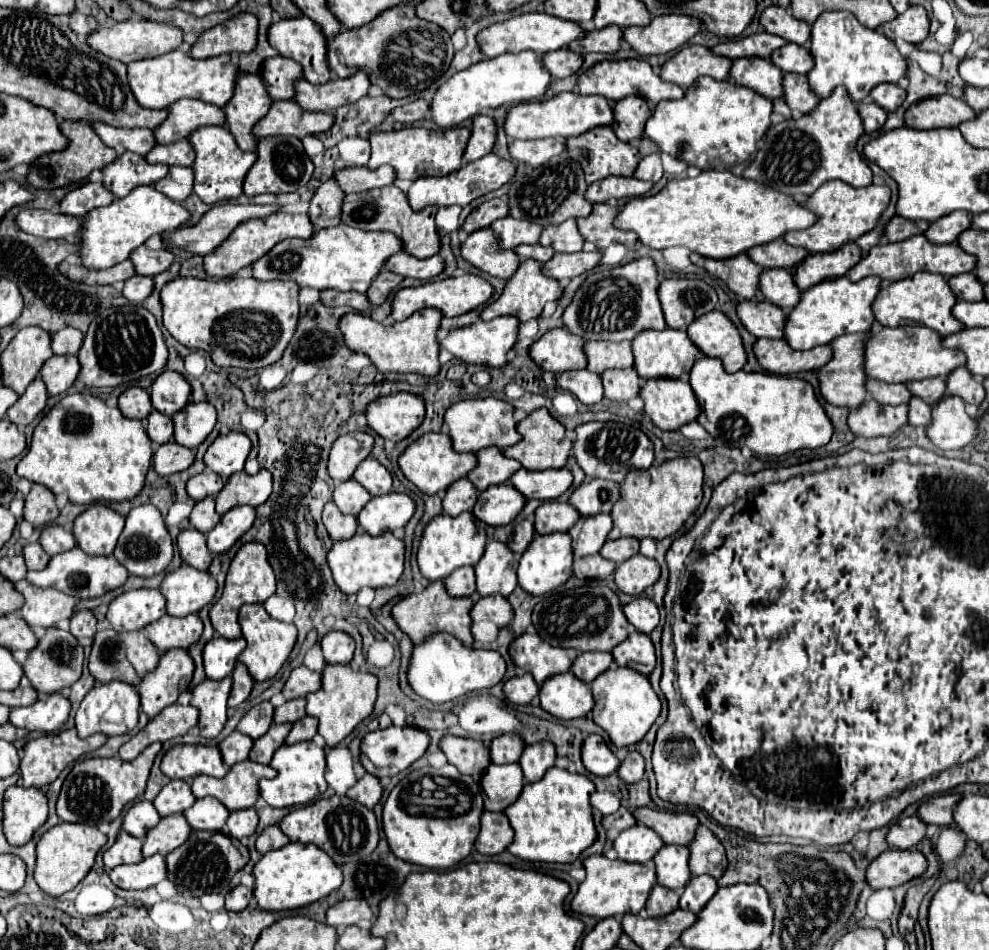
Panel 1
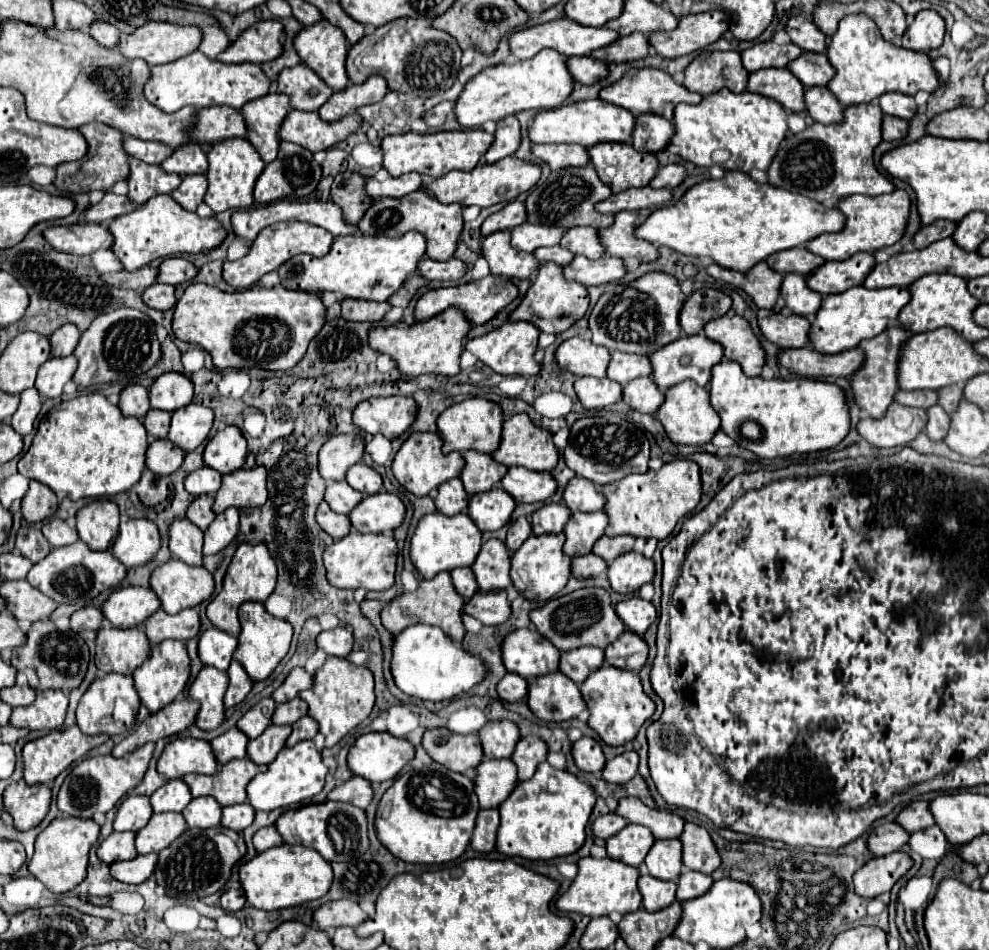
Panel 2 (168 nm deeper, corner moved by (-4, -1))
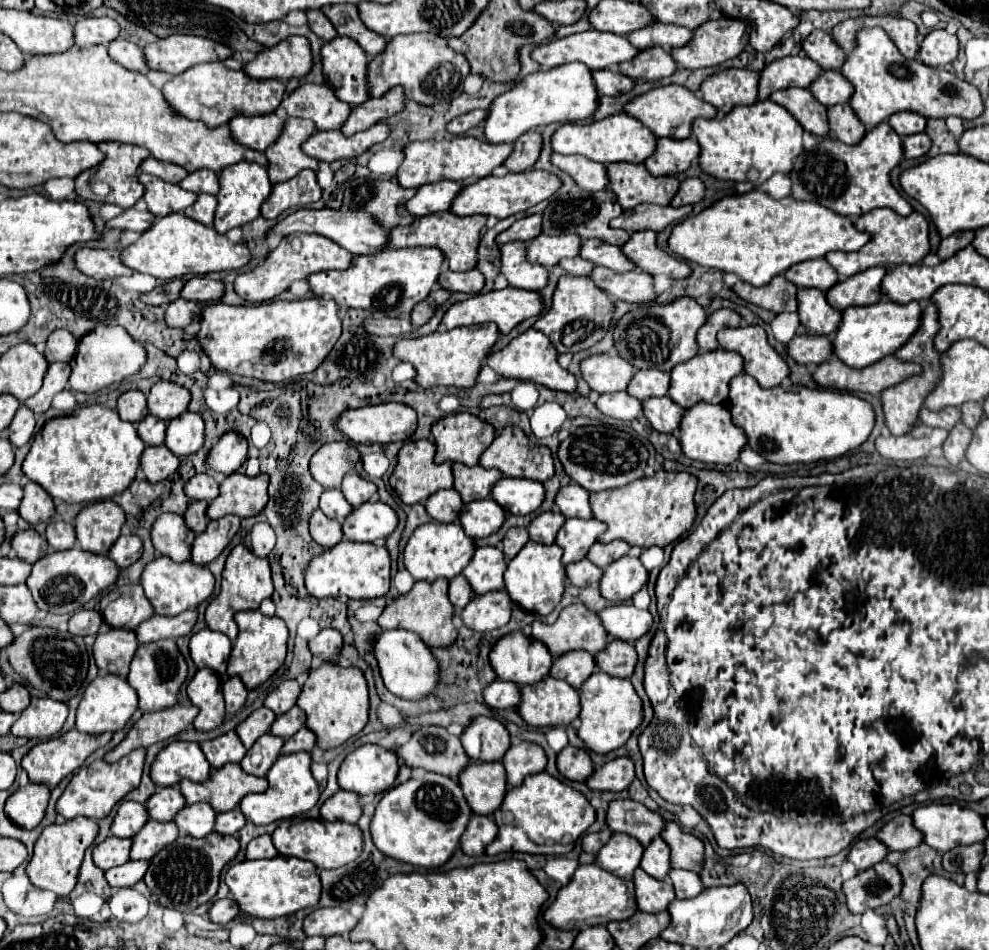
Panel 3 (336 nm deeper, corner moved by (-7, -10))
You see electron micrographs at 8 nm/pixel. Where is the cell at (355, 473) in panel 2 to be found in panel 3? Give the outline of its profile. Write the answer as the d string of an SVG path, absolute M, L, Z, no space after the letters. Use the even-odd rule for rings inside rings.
M355 470L345 474L343 478L343 484L341 484L341 492L343 496L347 498L347 502L353 506L353 508L359 508L361 504L369 502L375 498L377 494L377 486L371 482L371 480L365 480L361 478Z

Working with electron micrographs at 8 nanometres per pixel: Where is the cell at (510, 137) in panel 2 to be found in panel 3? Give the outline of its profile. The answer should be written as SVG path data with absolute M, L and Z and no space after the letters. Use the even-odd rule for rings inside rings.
M529 130L527 134L523 134L517 142L515 142L515 150L513 154L505 160L505 166L511 172L525 172L529 168L533 168L533 164L537 162L539 154L541 154L541 146L543 146L543 138L539 130Z

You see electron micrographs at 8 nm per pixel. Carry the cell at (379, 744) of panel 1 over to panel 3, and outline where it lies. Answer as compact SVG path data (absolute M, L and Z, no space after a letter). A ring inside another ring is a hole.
M365 744L343 760L337 782L339 788L355 794L377 794L393 786L399 772L397 756L375 744Z

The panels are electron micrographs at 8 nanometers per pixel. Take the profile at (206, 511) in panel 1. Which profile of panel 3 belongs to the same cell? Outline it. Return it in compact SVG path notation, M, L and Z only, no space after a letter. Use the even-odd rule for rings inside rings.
M199 500L199 502L191 502L189 510L185 512L185 524L195 532L203 532L205 526L207 526L207 518L205 518L205 510L207 510L207 502L205 500Z

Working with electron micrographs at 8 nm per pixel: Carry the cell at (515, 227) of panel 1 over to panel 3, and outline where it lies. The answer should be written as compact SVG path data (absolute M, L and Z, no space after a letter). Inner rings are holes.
M539 234L531 240L527 248L527 258L533 264L555 266L561 258L575 258L581 250L583 240L577 234L561 234L561 236L547 236Z

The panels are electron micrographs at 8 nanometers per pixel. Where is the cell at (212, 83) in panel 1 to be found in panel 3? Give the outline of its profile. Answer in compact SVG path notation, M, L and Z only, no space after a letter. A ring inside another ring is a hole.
M205 62L189 68L185 74L173 76L165 86L163 94L169 100L169 104L185 118L201 120L205 126L221 126L227 124L231 118L243 114L243 116L263 116L275 112L275 108L281 104L285 96L285 84L279 80L253 80L243 74L243 70L229 70L223 62Z

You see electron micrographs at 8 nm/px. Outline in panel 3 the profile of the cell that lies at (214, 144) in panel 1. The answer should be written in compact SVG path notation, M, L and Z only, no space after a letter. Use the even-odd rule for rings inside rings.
M239 162L239 164L225 168L219 174L219 184L221 184L221 190L217 194L219 206L215 212L215 230L221 234L227 234L231 228L253 222L261 214L261 204L271 194L271 182L269 182L267 170L263 166L251 164L251 162Z

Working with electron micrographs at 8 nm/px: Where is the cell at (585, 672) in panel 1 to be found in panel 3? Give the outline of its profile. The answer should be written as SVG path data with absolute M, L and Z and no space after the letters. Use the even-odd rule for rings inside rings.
M575 650L569 654L561 654L557 660L553 660L549 674L565 680L567 684L571 684L577 690L581 682L585 682L589 674L593 674L595 670L597 666L595 666L593 656L587 654L585 650Z

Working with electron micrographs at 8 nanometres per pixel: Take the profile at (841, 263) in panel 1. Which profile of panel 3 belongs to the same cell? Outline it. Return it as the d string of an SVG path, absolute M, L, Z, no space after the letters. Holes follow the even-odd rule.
M875 266L861 274L855 274L853 278L847 278L835 284L827 292L827 302L837 310L845 310L849 306L877 304L883 298L881 280L885 278L885 274L887 274L887 268L883 266Z

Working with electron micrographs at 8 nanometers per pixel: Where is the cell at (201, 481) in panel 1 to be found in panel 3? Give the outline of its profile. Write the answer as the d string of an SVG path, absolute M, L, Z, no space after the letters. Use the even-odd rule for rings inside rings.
M195 474L187 484L185 484L185 494L191 500L205 500L211 502L219 494L219 482L211 474Z

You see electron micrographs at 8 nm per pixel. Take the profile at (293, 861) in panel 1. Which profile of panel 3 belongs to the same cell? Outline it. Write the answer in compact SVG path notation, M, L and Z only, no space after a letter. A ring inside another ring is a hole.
M275 856L271 860L243 860L231 866L225 874L225 884L239 910L255 918L279 918L293 914L301 908L315 906L321 894L321 878L317 868L299 858Z

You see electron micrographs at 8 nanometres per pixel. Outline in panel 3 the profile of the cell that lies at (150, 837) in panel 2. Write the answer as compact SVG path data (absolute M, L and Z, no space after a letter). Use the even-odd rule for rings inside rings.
M149 820L131 840L131 860L151 860L153 854L163 850L167 844L175 842L177 826L173 822Z

